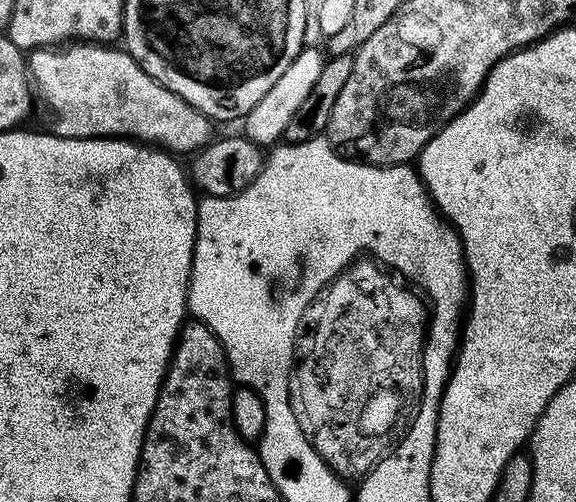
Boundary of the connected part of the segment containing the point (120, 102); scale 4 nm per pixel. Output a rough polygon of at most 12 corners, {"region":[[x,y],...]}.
{"region":[[100,42],[27,53],[51,131],[173,154],[213,121]]}

